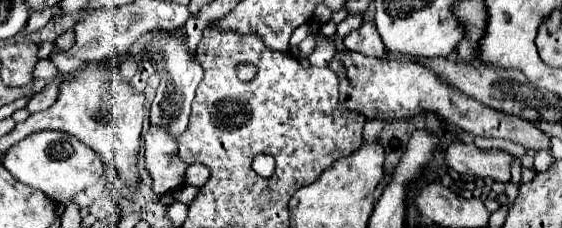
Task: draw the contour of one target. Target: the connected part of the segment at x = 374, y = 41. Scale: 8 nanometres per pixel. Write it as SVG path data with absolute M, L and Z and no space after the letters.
M365 21L357 31L351 31L349 35L345 35L343 45L349 51L359 51L359 53L371 55L371 57L385 57L385 53L387 53L373 21Z

